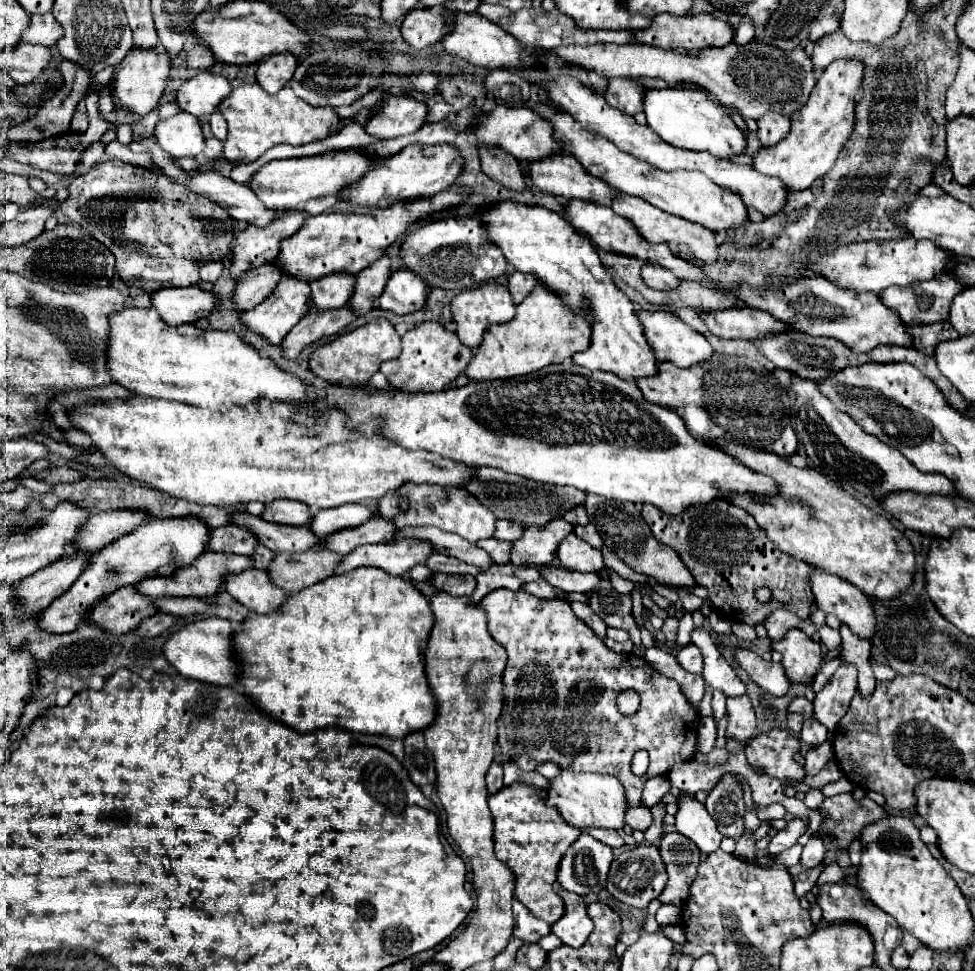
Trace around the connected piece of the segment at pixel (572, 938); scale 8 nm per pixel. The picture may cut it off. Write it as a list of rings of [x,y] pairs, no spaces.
[[[559,882],[553,884],[555,892],[563,898],[565,902],[565,914],[561,920],[557,920],[551,926],[551,932],[563,940],[563,944],[571,948],[581,948],[589,934],[593,932],[593,920],[587,916],[587,904],[579,894],[571,894],[559,886]]]

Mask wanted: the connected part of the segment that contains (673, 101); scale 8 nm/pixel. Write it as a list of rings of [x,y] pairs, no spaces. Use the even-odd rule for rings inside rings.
[[[685,88],[647,90],[645,114],[649,128],[655,130],[667,144],[675,148],[709,152],[715,158],[733,158],[745,154],[747,142],[743,132],[735,126],[725,108],[705,90],[685,90]]]

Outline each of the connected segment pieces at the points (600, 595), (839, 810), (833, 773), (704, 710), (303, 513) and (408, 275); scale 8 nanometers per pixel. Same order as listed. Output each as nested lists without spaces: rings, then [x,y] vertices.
[[[597,588],[591,594],[591,608],[595,614],[599,614],[607,626],[611,628],[623,628],[629,632],[635,646],[641,644],[641,632],[635,626],[633,618],[633,604],[631,594],[619,594],[613,588]]]
[[[849,794],[825,798],[819,812],[827,814],[827,820],[821,824],[821,832],[831,832],[835,836],[833,842],[825,840],[825,866],[833,864],[837,850],[847,850],[847,846],[861,834],[863,826],[877,822],[879,818],[889,818],[885,808],[875,804],[871,798],[865,796],[861,802],[855,802]]]
[[[831,760],[819,774],[815,774],[815,776],[807,776],[802,783],[808,784],[811,788],[823,790],[823,786],[827,786],[827,784],[831,784],[831,782],[835,782],[835,780],[841,780],[841,778],[843,778],[843,772],[839,770],[837,762]]]
[[[706,687],[704,697],[700,702],[700,715],[701,717],[713,717],[711,708],[711,699],[714,689],[712,687]]]
[[[275,500],[265,506],[263,520],[287,526],[309,526],[311,524],[311,510],[303,506],[303,502],[289,502],[289,500]]]
[[[409,270],[393,272],[383,294],[373,302],[375,308],[389,310],[397,316],[411,314],[425,304],[429,294],[429,286],[417,278],[417,274]]]

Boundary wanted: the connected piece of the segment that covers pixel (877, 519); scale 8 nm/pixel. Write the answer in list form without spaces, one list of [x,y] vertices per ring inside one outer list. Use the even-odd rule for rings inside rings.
[[[719,444],[723,452],[735,456],[759,474],[771,476],[779,484],[779,496],[753,498],[751,494],[729,494],[731,502],[747,510],[755,522],[767,532],[767,538],[797,560],[813,568],[827,570],[857,586],[869,598],[893,600],[915,578],[915,550],[909,538],[897,530],[887,518],[871,512],[857,498],[841,490],[813,468],[795,468],[787,458],[751,450],[735,444]]]

